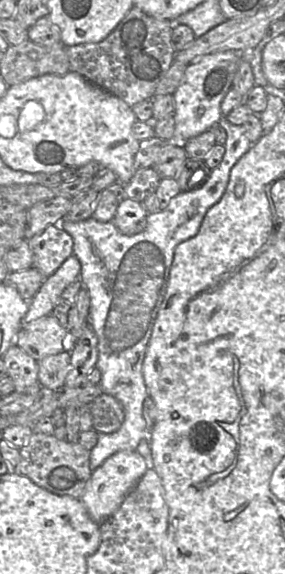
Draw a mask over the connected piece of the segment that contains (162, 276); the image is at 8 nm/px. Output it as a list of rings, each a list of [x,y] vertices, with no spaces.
[[[224,116],[219,124],[227,134],[225,153],[220,164],[211,171],[209,179],[201,188],[181,191],[170,200],[166,209],[148,214],[142,232],[124,235],[113,221],[100,222],[93,217],[77,222],[59,219],[54,224],[73,238],[73,255],[81,264],[82,286],[90,294],[88,324],[98,339],[96,367],[101,372],[102,392],[119,400],[125,413],[124,422],[117,431],[99,433],[90,453],[91,471],[123,450],[136,450],[143,458],[150,457],[150,440],[143,416],[143,402],[148,396],[143,361],[167,291],[174,251],[177,245],[196,236],[207,211],[223,196],[233,166],[253,145],[243,125],[234,125]]]

